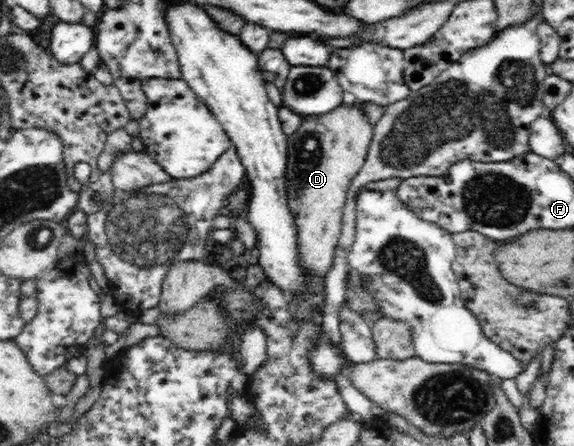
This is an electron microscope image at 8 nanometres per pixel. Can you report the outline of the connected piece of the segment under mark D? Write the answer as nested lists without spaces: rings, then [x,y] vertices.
[[[358,101],[352,104],[336,106],[330,111],[316,117],[305,117],[296,133],[288,136],[286,177],[290,177],[290,209],[298,213],[298,229],[302,229],[302,257],[310,265],[310,273],[326,279],[336,258],[337,246],[343,227],[344,209],[347,193],[353,177],[362,169],[365,155],[369,148],[374,126],[370,124],[364,108]]]

